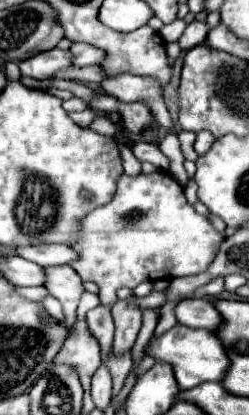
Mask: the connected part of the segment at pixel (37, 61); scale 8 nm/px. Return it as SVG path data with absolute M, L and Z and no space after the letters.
M52 48L46 52L40 52L32 58L26 58L22 62L18 62L22 76L30 76L36 80L44 80L50 78L54 72L72 66L72 54L68 50L60 50L60 48Z

